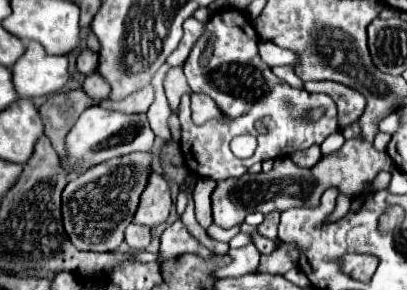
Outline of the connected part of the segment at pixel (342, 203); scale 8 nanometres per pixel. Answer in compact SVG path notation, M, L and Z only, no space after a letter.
M339 195L337 197L337 205L335 205L335 211L325 219L325 223L333 223L333 221L339 221L347 211L349 211L349 205L351 205L351 201L349 201L349 197L343 197L343 195Z

